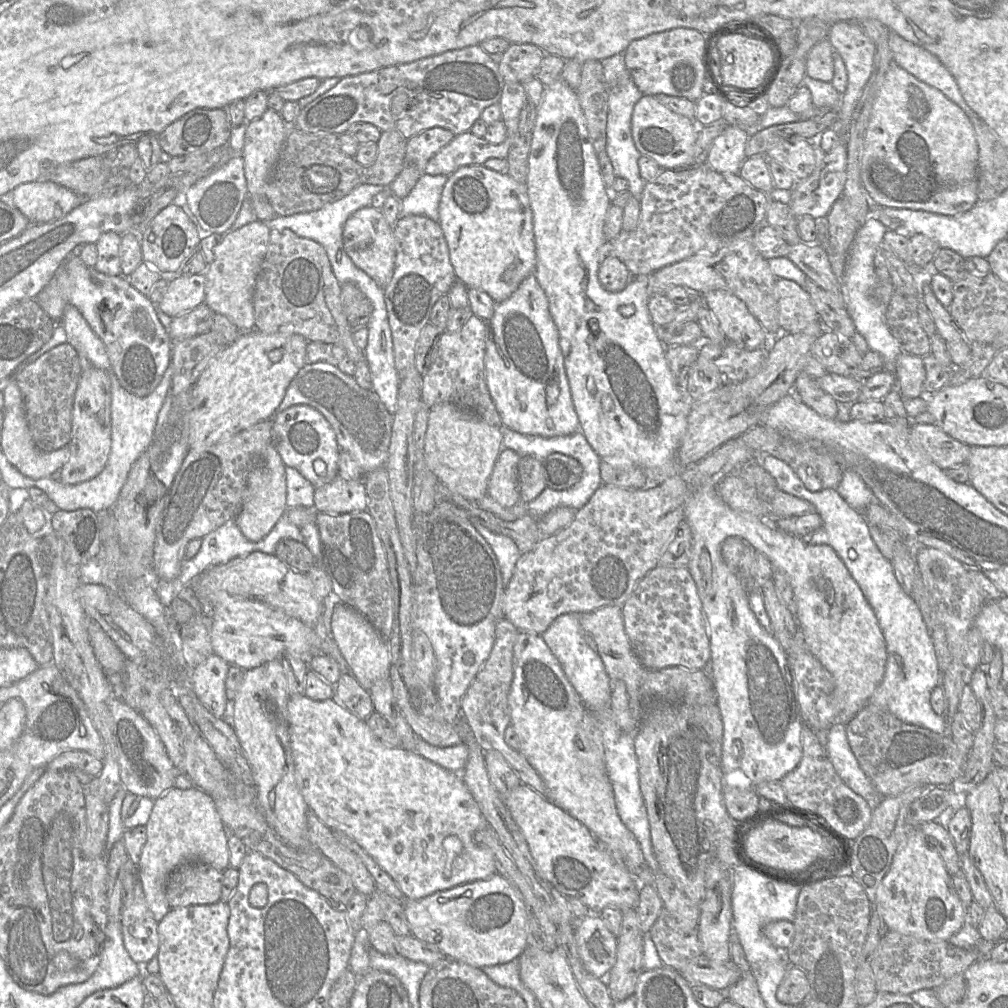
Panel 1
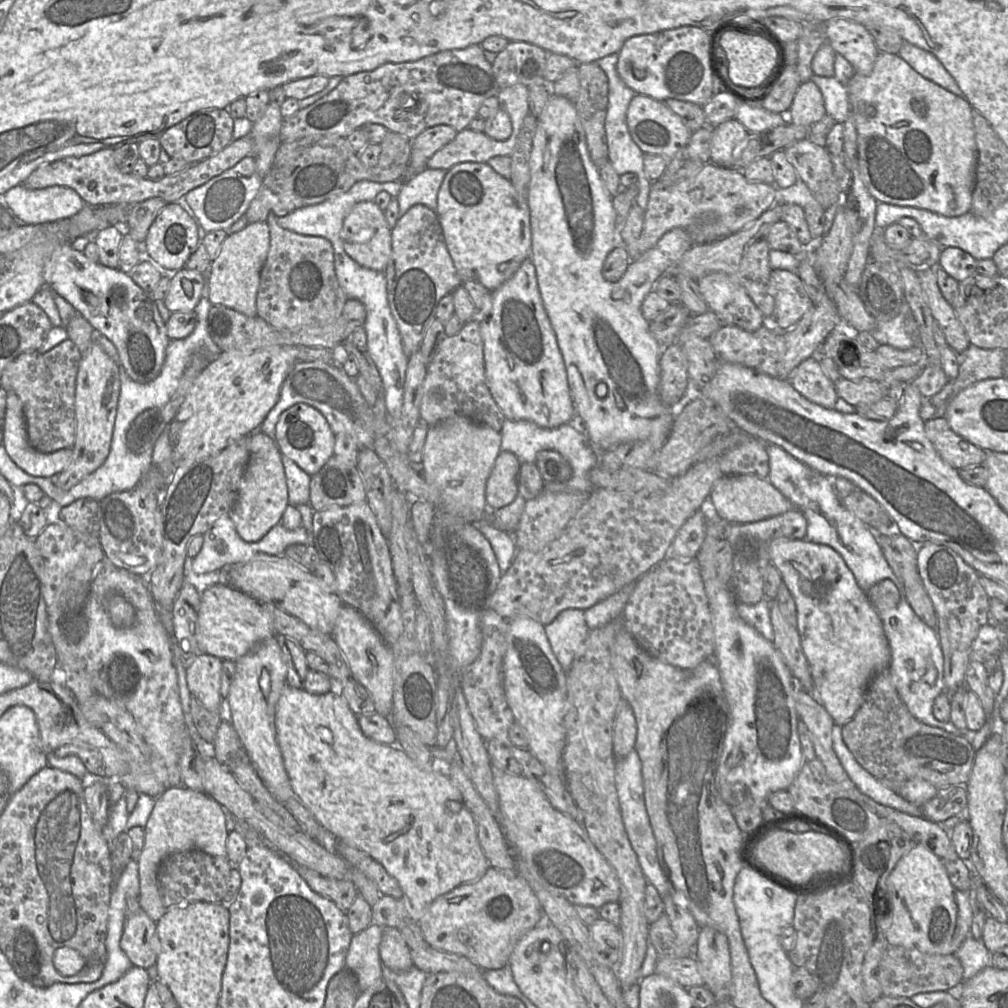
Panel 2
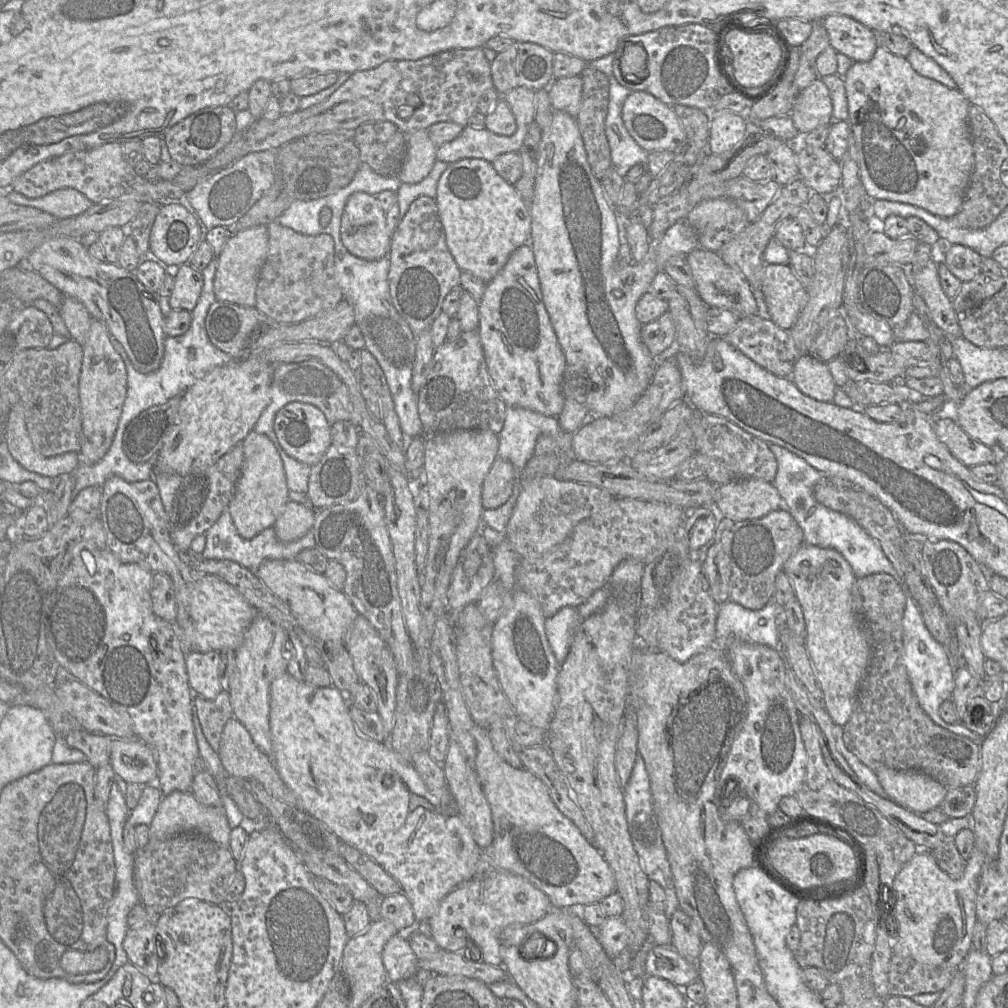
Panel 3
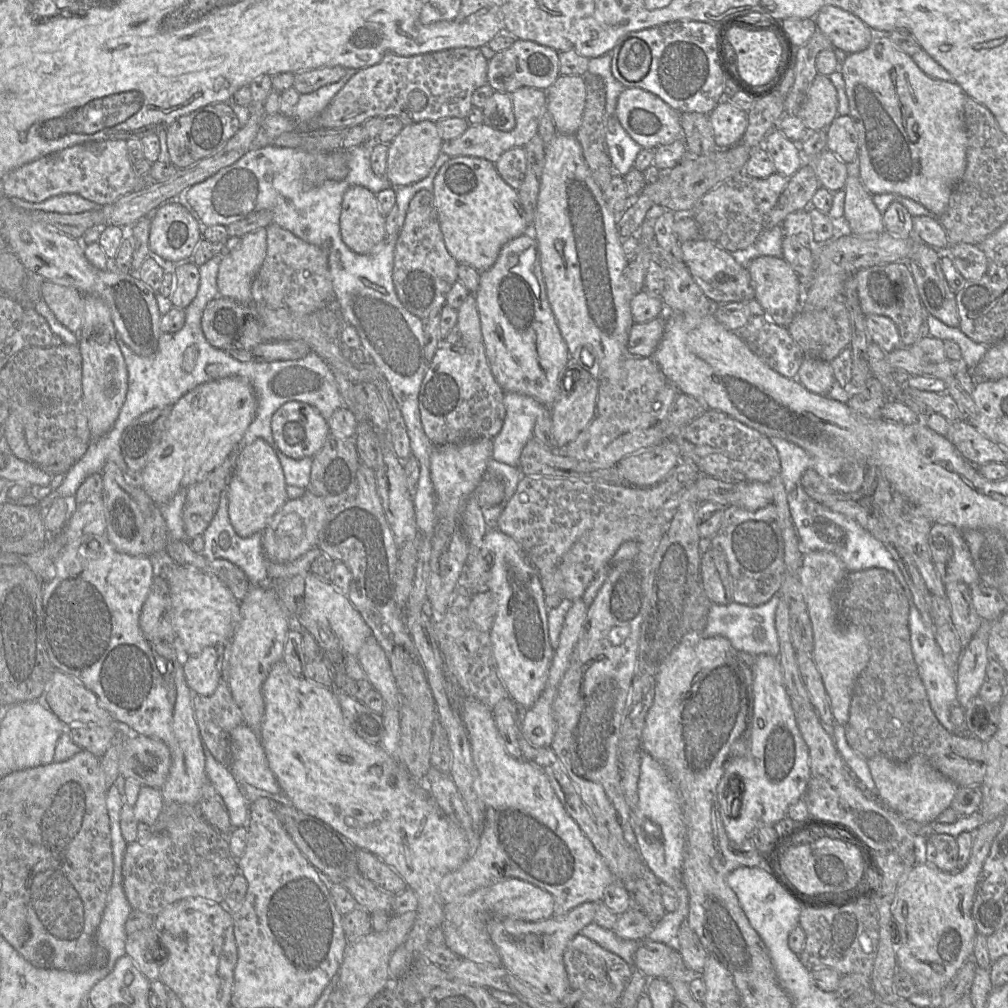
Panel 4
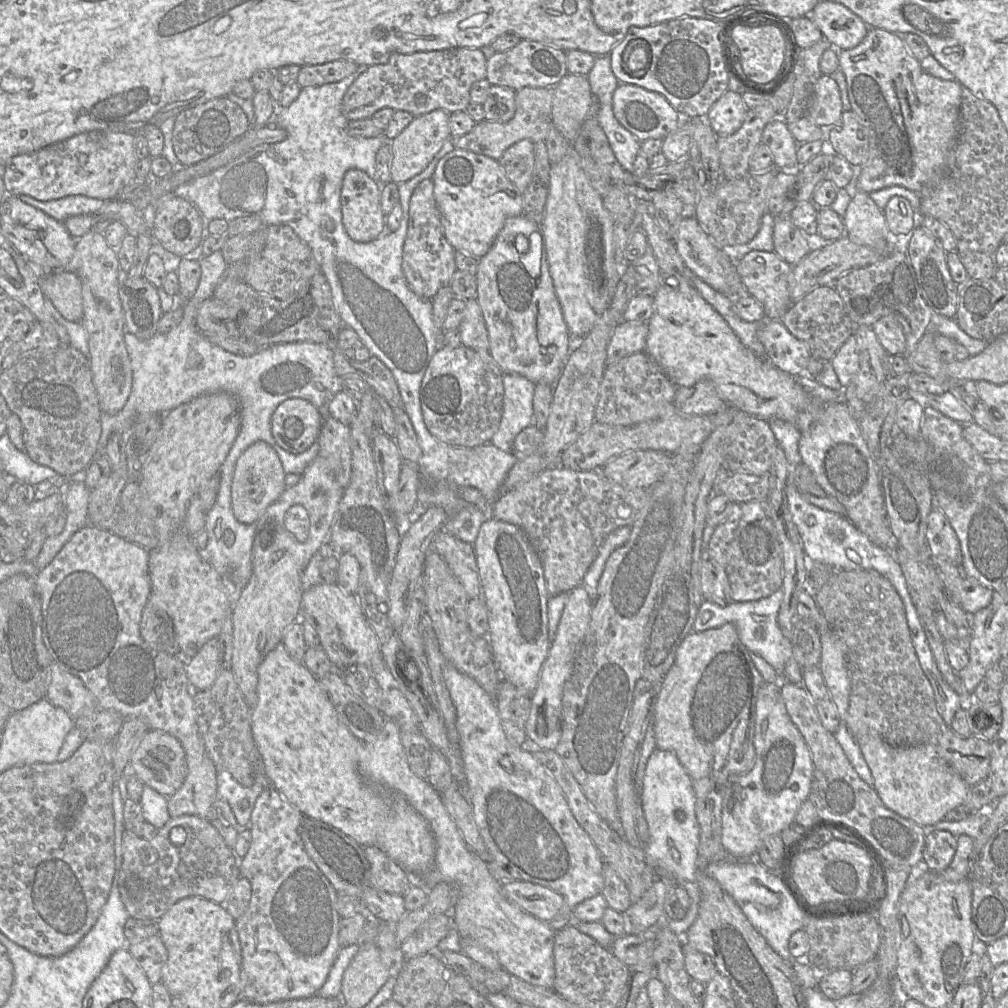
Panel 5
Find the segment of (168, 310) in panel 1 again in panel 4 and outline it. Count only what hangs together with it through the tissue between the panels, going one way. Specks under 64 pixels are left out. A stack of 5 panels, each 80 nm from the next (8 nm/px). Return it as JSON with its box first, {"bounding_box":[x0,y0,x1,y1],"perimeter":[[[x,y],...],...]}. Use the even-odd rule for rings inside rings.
{"bounding_box":[170,261,199,310],"perimeter":[[[192,261],[178,265],[175,270],[175,289],[170,296],[173,306],[184,310],[195,298],[199,283],[199,266]]]}

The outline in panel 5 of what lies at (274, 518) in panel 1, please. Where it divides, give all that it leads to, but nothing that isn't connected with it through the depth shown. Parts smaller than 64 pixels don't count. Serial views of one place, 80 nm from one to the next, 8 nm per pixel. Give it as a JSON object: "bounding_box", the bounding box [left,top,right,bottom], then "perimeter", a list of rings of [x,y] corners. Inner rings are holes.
{"bounding_box":[231,441,285,524],"perimeter":[[[257,441],[238,458],[231,486],[231,504],[235,518],[243,524],[255,524],[268,506],[285,491],[285,475],[278,454],[268,443]]]}

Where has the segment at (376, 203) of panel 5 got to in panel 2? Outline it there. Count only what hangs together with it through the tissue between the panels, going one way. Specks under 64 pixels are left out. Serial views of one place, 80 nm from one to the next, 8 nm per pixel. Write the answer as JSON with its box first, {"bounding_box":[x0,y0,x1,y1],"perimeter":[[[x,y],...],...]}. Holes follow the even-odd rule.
{"bounding_box":[340,201,392,272],"perimeter":[[[374,201],[359,202],[344,219],[340,238],[345,252],[360,266],[379,272],[387,268],[392,253],[392,230],[385,213]]]}

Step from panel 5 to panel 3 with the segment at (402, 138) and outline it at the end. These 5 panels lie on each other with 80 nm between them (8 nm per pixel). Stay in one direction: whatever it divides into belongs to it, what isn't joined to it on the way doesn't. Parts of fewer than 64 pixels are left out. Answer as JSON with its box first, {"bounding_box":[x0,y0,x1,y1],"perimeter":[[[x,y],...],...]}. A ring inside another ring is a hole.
{"bounding_box":[397,129,437,184],"perimeter":[[[426,129],[406,135],[407,154],[397,177],[402,184],[417,184],[424,180],[434,167],[437,148]]]}

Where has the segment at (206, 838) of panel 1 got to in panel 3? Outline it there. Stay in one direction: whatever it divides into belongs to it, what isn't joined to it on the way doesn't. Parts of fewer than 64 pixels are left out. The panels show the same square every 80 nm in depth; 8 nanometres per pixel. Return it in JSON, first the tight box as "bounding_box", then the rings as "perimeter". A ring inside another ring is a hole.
{"bounding_box":[149,791,231,847],"perimeter":[[[173,791],[162,797],[149,827],[149,841],[161,842],[181,833],[198,833],[214,842],[229,847],[231,829],[222,806],[205,806],[191,792]]]}

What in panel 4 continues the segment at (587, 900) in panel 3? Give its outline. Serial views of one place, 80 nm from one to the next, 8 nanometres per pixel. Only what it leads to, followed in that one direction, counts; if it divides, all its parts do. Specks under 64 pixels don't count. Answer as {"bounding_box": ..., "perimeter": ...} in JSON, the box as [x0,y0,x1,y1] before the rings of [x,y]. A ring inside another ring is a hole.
{"bounding_box":[439,696,614,916],"perimeter":[[[462,696],[460,717],[479,775],[480,792],[485,805],[485,821],[479,832],[475,852],[460,868],[441,880],[439,895],[443,905],[466,897],[479,888],[509,878],[526,881],[551,894],[554,900],[554,916],[563,916],[586,902],[602,902],[604,892],[614,877],[591,841],[568,815],[548,778],[528,761],[512,758],[507,754],[491,708],[475,698]]]}

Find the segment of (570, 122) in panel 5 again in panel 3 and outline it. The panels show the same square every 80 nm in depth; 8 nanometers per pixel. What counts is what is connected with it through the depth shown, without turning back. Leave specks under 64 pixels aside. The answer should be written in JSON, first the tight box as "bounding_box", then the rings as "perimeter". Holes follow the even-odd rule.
{"bounding_box":[548,75,582,118],"perimeter":[[[580,75],[554,79],[548,87],[552,108],[576,118],[582,102],[582,87]]]}

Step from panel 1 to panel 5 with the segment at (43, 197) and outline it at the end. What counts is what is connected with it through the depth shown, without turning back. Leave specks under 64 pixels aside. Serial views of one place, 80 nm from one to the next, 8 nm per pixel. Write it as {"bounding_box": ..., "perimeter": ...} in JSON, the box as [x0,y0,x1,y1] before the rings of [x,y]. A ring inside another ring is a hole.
{"bounding_box":[19,195,105,222],"perimeter":[[[20,195],[19,198],[59,222],[72,216],[94,213],[105,203],[104,200],[84,195],[70,195],[49,201],[36,200],[28,195]]]}

